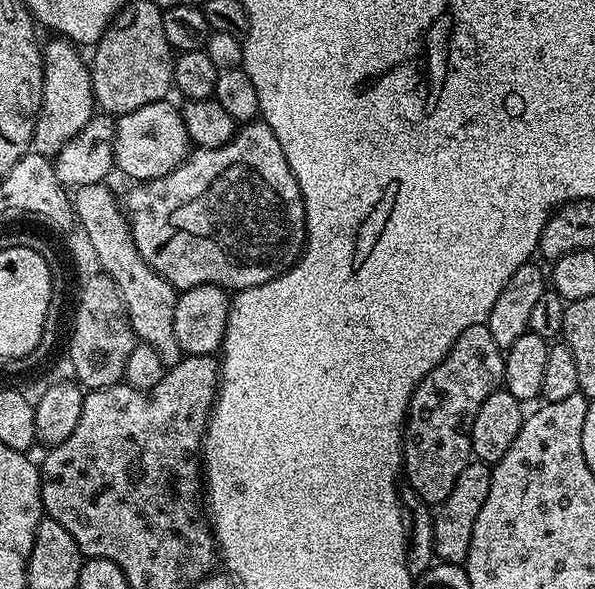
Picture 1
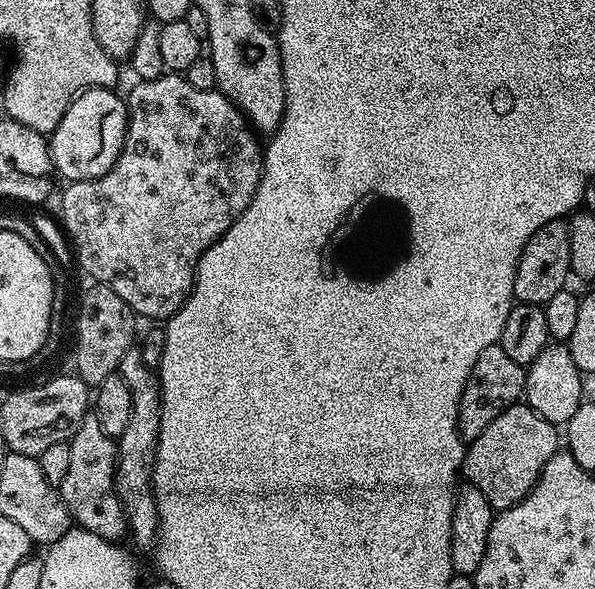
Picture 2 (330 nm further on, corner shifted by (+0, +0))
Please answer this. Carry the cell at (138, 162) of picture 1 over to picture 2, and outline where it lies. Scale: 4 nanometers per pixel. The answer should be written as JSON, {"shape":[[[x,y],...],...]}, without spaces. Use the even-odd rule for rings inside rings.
{"shape":[[[85,88],[70,102],[62,122],[47,137],[48,149],[52,155],[52,167],[65,176],[65,181],[93,180],[109,172],[124,145],[124,135],[128,129],[128,106],[123,95],[112,88]]]}

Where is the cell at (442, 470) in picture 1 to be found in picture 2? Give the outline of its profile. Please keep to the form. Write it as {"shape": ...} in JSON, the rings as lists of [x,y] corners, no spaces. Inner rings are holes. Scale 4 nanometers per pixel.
{"shape":[[[491,344],[478,354],[478,362],[474,362],[474,370],[470,370],[470,378],[462,390],[462,398],[458,406],[458,418],[456,426],[460,429],[460,435],[465,441],[472,441],[502,414],[511,404],[517,403],[524,394],[525,365],[514,362],[506,350],[502,350],[500,344]]]}

